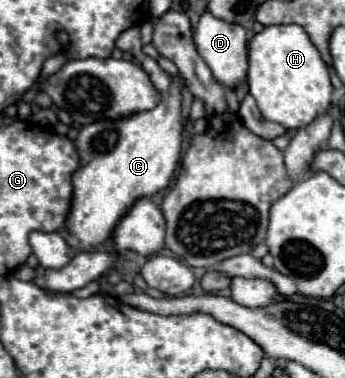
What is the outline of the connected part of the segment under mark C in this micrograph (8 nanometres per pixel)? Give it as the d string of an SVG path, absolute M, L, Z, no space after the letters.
M139 26L125 30L116 41L116 47L131 54L143 66L161 100L153 110L135 112L131 116L117 120L87 124L75 138L75 146L81 156L81 166L73 174L75 192L73 192L73 208L67 220L69 232L67 242L71 244L71 248L79 250L101 250L101 248L111 250L107 242L111 240L111 232L119 222L119 218L129 210L129 206L135 200L143 196L153 196L171 182L181 154L183 142L181 92L185 88L185 80L181 76L175 78L169 76L159 68L159 64L153 58L141 52Z

